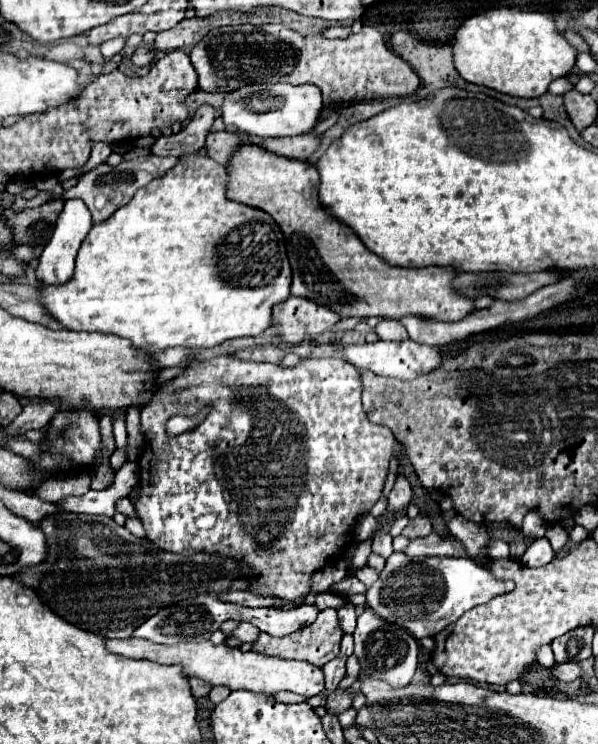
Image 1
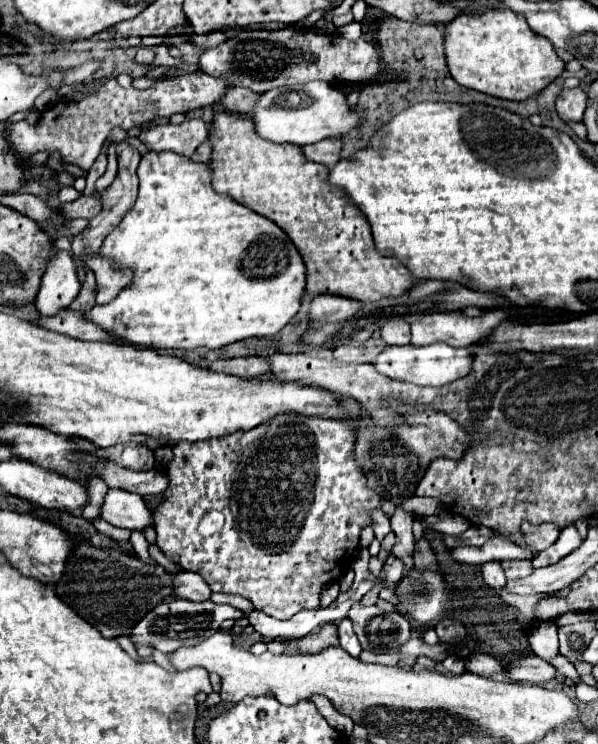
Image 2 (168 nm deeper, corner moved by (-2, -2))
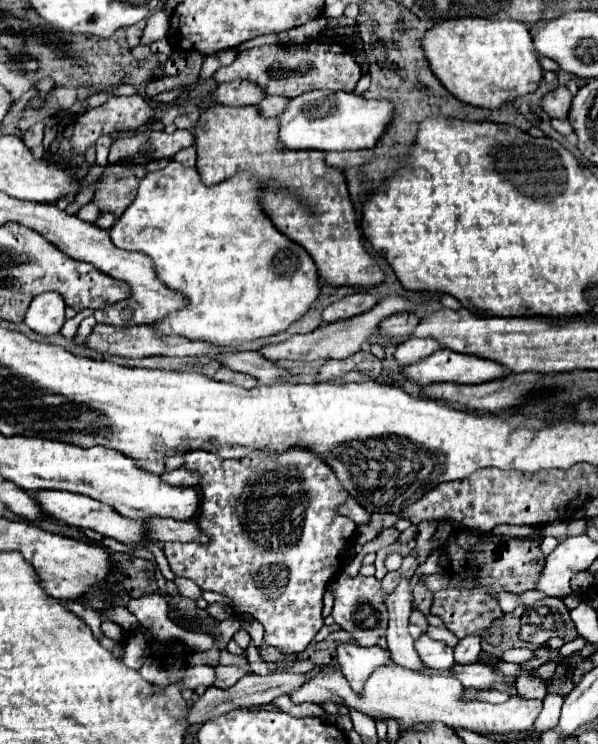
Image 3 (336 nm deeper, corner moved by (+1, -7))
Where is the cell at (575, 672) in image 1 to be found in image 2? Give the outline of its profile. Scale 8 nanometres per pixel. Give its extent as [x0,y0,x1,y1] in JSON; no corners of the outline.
[508,655,556,683]

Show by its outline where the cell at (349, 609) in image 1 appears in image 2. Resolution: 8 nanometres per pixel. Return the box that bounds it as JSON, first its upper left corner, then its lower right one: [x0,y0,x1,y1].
[338,619,362,657]

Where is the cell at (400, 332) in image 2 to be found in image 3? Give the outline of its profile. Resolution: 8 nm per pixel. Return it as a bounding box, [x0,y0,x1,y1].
[379,312,419,336]

